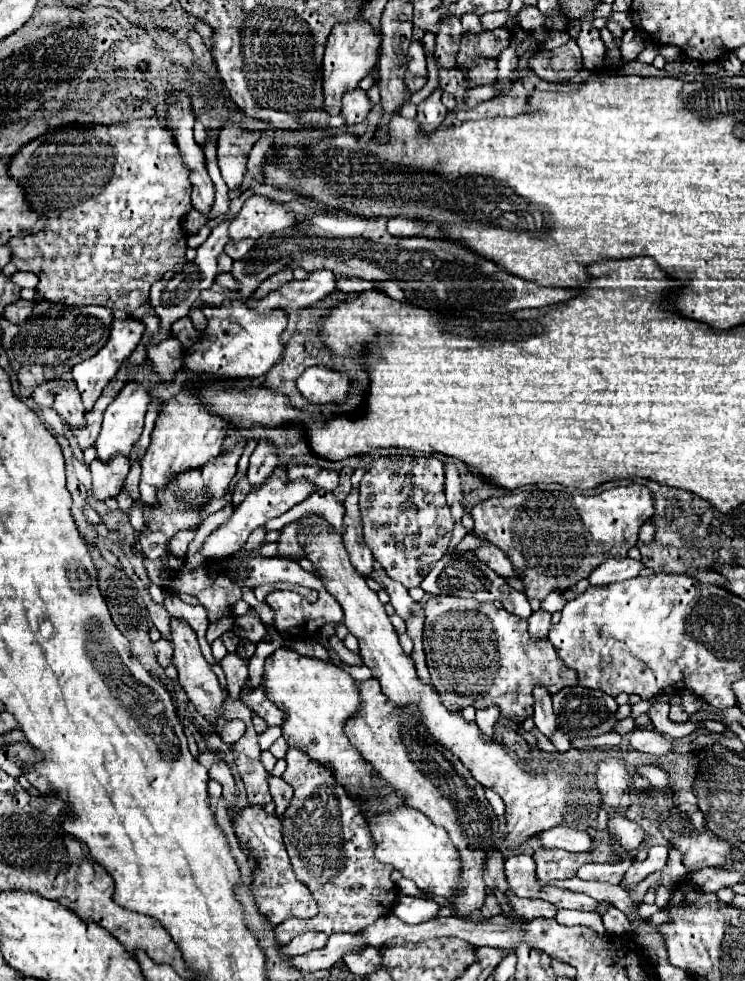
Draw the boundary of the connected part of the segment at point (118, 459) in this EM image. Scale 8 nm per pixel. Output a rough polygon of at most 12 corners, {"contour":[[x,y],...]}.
{"contour":[[116,454],[90,464],[94,498],[118,496],[130,460]]}

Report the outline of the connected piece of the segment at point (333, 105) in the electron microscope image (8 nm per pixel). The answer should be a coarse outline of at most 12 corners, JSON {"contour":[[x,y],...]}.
{"contour":[[368,22],[338,24],[322,60],[322,108],[340,114],[342,94],[378,62]]}

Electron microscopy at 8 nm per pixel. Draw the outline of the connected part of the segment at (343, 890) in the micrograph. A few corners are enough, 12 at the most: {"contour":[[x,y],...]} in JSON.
{"contour":[[290,748],[282,816],[318,916],[304,932],[364,932],[392,914],[394,866],[330,768]]}

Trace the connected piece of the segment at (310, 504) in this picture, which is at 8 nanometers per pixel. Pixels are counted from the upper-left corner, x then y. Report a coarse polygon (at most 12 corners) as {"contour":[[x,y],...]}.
{"contour":[[316,490],[308,500],[269,520],[268,531],[310,514],[320,514],[342,532],[344,506],[328,490]]}

